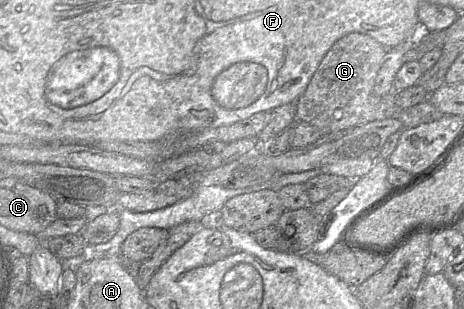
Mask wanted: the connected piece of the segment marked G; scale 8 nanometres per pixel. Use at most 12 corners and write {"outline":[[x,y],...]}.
{"outline":[[341,37],[294,103],[295,122],[327,135],[387,118],[440,119],[375,94],[386,47]]}

